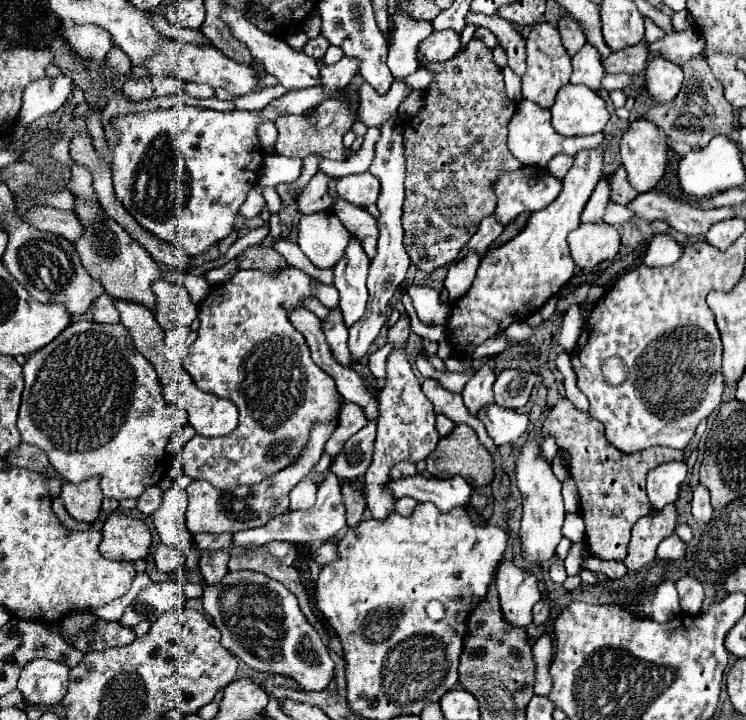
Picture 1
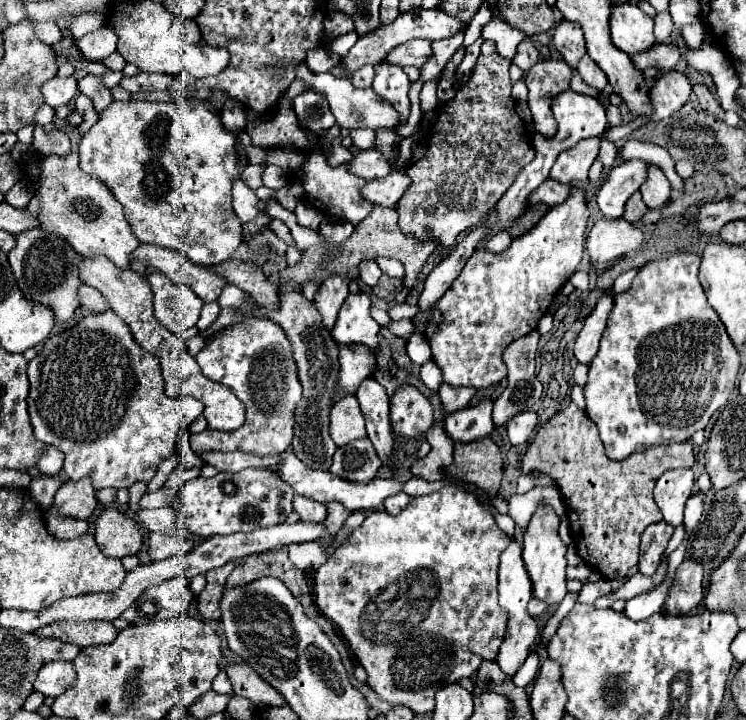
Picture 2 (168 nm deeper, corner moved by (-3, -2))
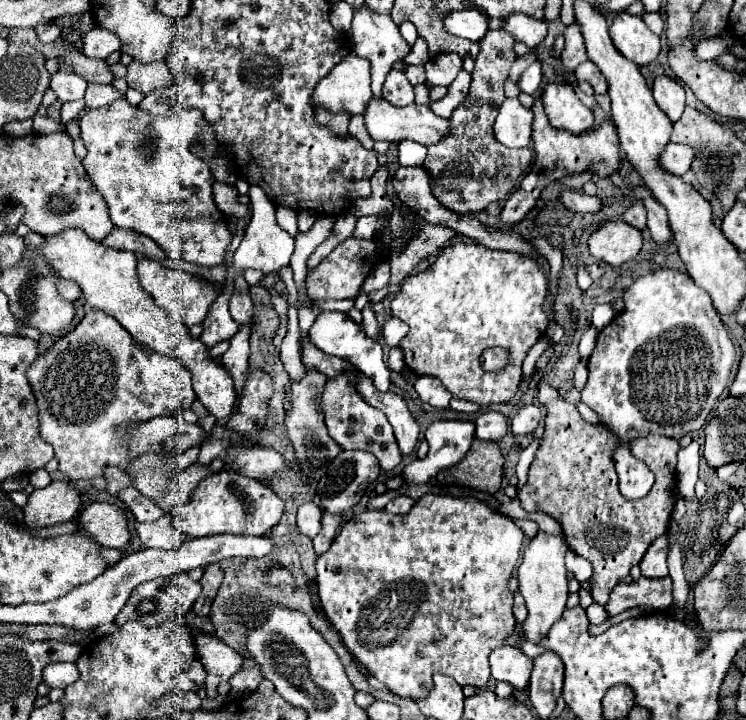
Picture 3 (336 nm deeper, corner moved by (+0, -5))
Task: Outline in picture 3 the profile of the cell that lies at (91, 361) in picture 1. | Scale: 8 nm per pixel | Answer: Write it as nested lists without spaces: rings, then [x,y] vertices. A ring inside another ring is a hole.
[[[102,310],[88,312],[72,332],[62,336],[44,354],[40,354],[26,370],[26,378],[32,386],[40,412],[40,436],[54,448],[54,454],[60,462],[58,470],[70,480],[92,480],[96,476],[104,476],[106,466],[116,466],[130,474],[130,444],[122,434],[128,428],[148,422],[156,416],[172,416],[178,408],[188,410],[196,400],[190,374],[178,360],[140,346],[114,316]]]

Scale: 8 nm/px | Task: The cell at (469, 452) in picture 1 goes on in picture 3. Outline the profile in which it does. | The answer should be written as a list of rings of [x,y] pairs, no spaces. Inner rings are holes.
[[[476,438],[464,462],[454,466],[452,470],[442,470],[436,476],[436,480],[450,482],[450,484],[464,484],[480,492],[496,494],[502,484],[502,464],[504,464],[504,458],[500,454],[500,448],[494,442],[484,442]]]

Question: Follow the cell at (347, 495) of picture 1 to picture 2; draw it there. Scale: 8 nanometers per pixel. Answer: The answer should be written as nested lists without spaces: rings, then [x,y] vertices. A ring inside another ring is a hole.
[[[335,501],[327,503],[327,519],[325,519],[327,533],[335,535],[335,533],[343,527],[343,523],[347,521],[347,517],[349,517],[349,515],[351,515],[351,511],[349,511],[349,509],[345,509],[343,505],[339,505],[339,503],[335,503]]]

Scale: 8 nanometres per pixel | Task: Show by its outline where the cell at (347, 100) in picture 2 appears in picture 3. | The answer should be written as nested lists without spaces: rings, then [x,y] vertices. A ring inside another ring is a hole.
[[[372,98],[366,104],[362,118],[364,118],[364,126],[368,134],[372,136],[372,140],[388,140],[388,142],[414,140],[414,142],[430,146],[430,144],[436,144],[440,136],[448,134],[448,120],[436,118],[428,106],[418,106],[418,104],[412,104],[408,108],[396,108],[390,102],[386,102],[384,98]]]

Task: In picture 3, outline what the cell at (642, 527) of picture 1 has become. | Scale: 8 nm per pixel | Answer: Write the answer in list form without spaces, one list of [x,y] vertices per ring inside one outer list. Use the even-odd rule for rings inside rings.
[[[658,536],[652,542],[652,546],[646,550],[646,554],[640,562],[642,576],[650,578],[650,580],[658,580],[658,578],[668,576],[666,554],[668,554],[668,540],[666,540],[666,536]]]

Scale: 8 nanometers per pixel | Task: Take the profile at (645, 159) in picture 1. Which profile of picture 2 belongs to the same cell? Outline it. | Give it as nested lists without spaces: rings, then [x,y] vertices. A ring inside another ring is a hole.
[[[649,167],[649,177],[639,191],[643,195],[645,205],[651,209],[663,209],[669,205],[671,187],[665,173],[659,167]]]

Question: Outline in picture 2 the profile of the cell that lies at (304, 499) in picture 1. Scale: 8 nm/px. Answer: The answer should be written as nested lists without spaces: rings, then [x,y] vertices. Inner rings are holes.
[[[295,495],[293,507],[299,513],[301,521],[307,521],[307,523],[321,523],[321,521],[325,521],[327,511],[325,511],[325,505],[323,503],[317,503],[317,501],[311,501],[307,497]]]

